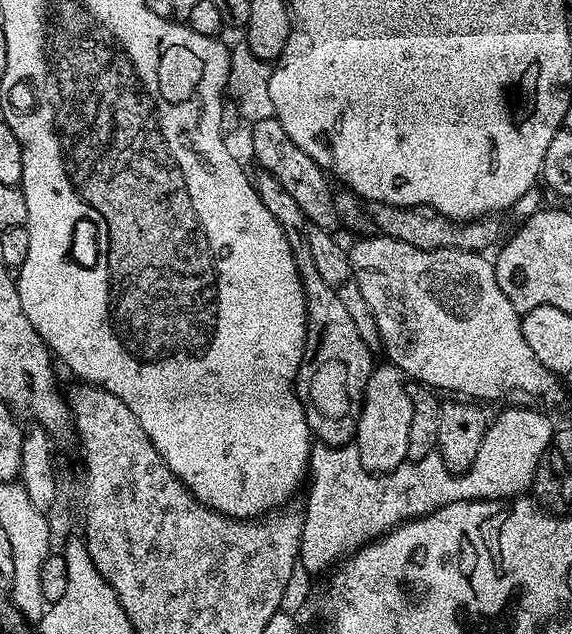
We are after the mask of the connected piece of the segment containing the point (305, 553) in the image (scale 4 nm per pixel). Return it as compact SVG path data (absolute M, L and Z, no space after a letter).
M532 408L520 409L524 410L504 410L497 418L495 415L489 421L488 433L482 436L482 444L478 448L478 456L474 456L474 464L470 464L470 468L463 470L461 474L446 468L439 452L422 456L422 460L417 462L403 462L389 474L372 474L362 468L362 456L358 456L355 445L313 445L312 452L308 455L310 481L306 486L308 503L302 506L304 523L298 565L311 576L318 576L323 570L328 569L332 562L339 563L347 559L361 546L379 539L395 526L401 526L403 522L411 522L414 518L425 518L446 504L498 502L523 495L531 487L538 464L546 448L552 443L554 425L552 426L551 420L546 415L528 410Z

